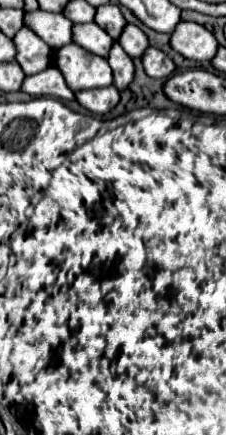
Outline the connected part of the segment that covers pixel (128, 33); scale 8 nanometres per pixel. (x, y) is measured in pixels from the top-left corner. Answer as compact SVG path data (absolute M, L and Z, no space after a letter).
M127 24L121 38L119 38L119 44L123 46L123 50L131 56L131 58L141 58L145 54L145 50L149 48L149 42L147 42L147 36L145 32L139 28L139 26L133 26L133 24Z

